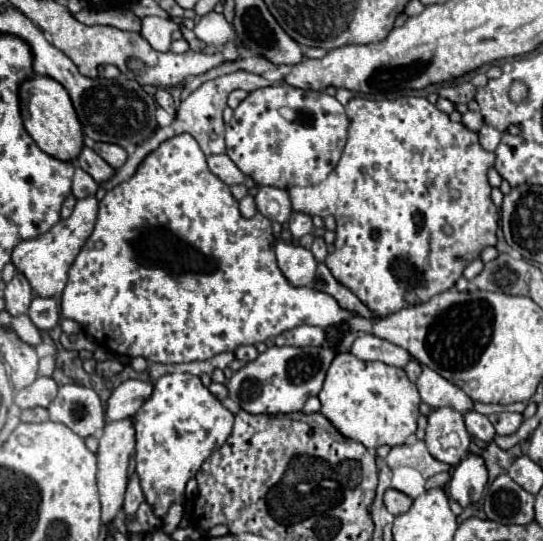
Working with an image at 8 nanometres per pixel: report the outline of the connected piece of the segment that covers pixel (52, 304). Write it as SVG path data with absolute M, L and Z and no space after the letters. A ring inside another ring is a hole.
M35 297L27 315L31 317L31 321L41 331L51 331L59 323L59 307L57 307L57 301L53 297L51 299Z

